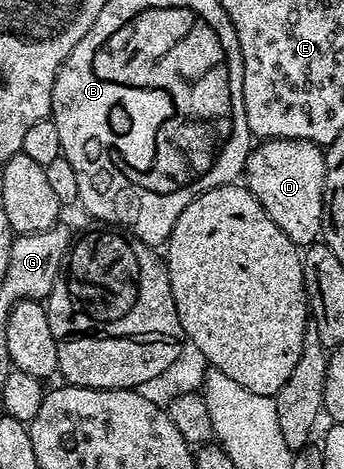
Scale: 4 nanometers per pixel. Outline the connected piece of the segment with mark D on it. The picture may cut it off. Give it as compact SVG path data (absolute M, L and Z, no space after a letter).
M260 140L246 158L243 183L250 190L250 194L254 194L254 198L258 198L258 202L262 202L262 210L266 210L266 214L270 214L270 218L279 226L282 234L286 234L286 238L290 238L292 243L297 246L317 243L324 226L324 153L325 149L321 145L311 144L309 140Z

